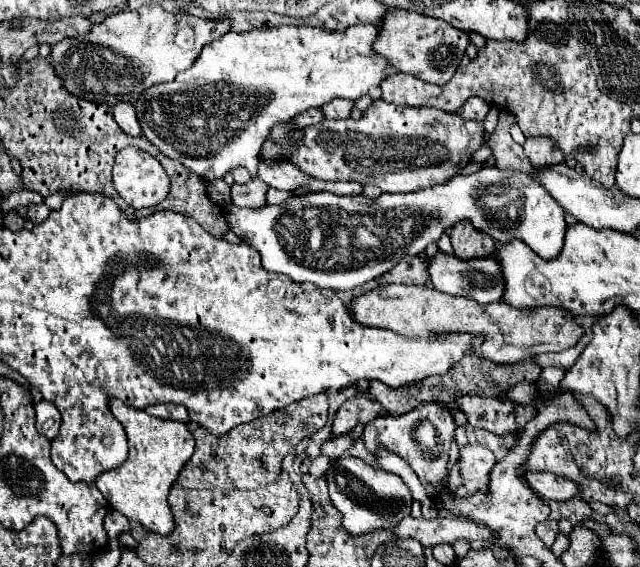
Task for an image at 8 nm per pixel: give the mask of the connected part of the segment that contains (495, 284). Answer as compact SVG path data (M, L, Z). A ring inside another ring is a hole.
M436 254L436 258L428 264L428 274L430 274L430 286L434 286L440 292L452 294L452 296L464 296L472 298L480 304L490 304L490 302L500 302L504 294L504 276L500 270L500 264L496 258L474 258L474 260L458 260L456 256L448 254Z

